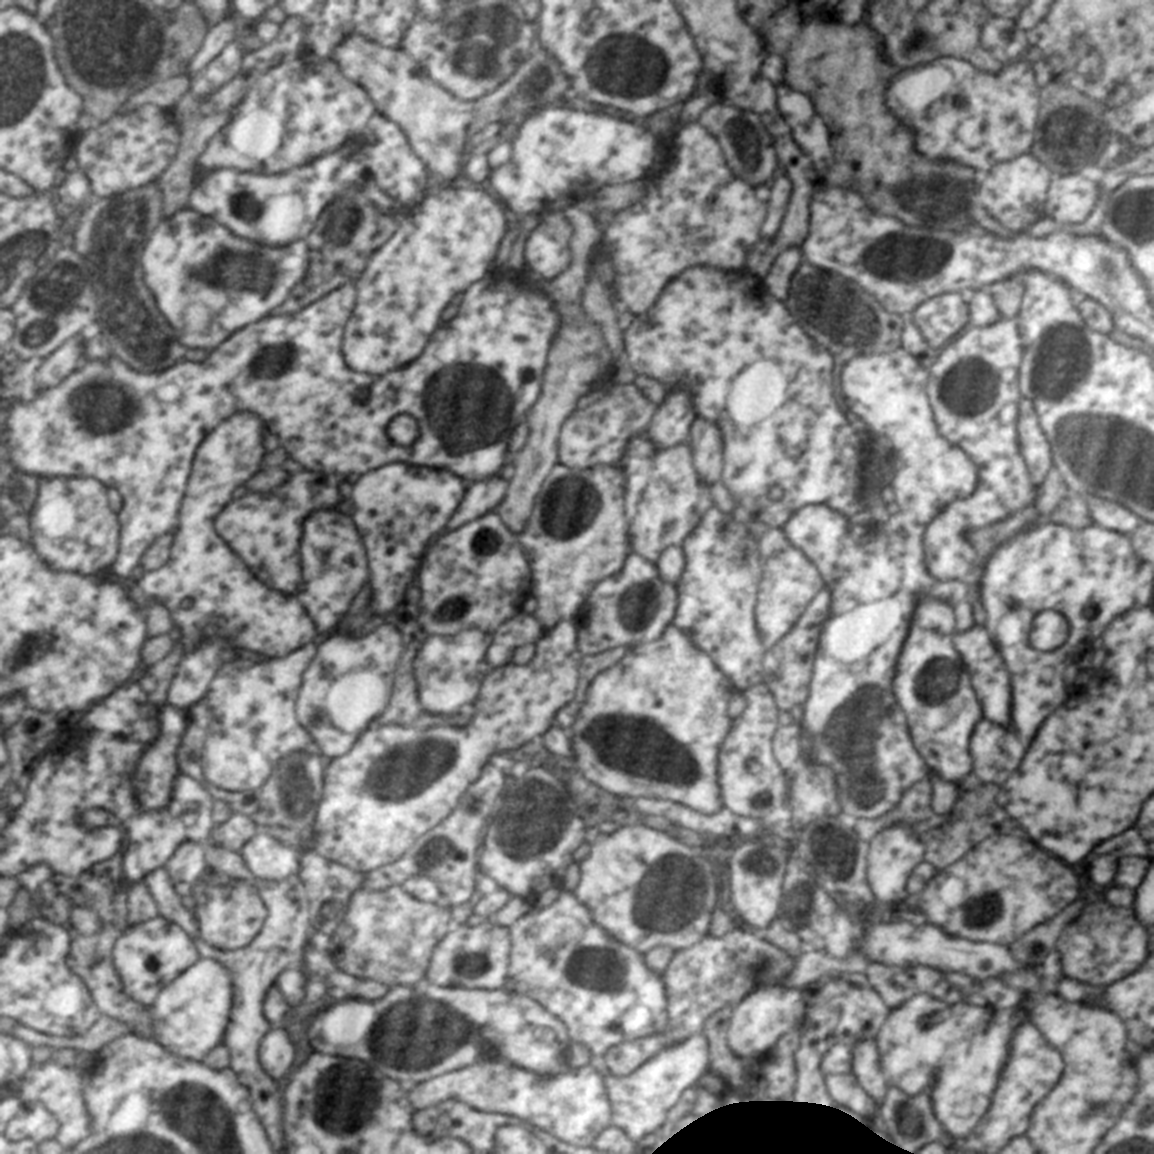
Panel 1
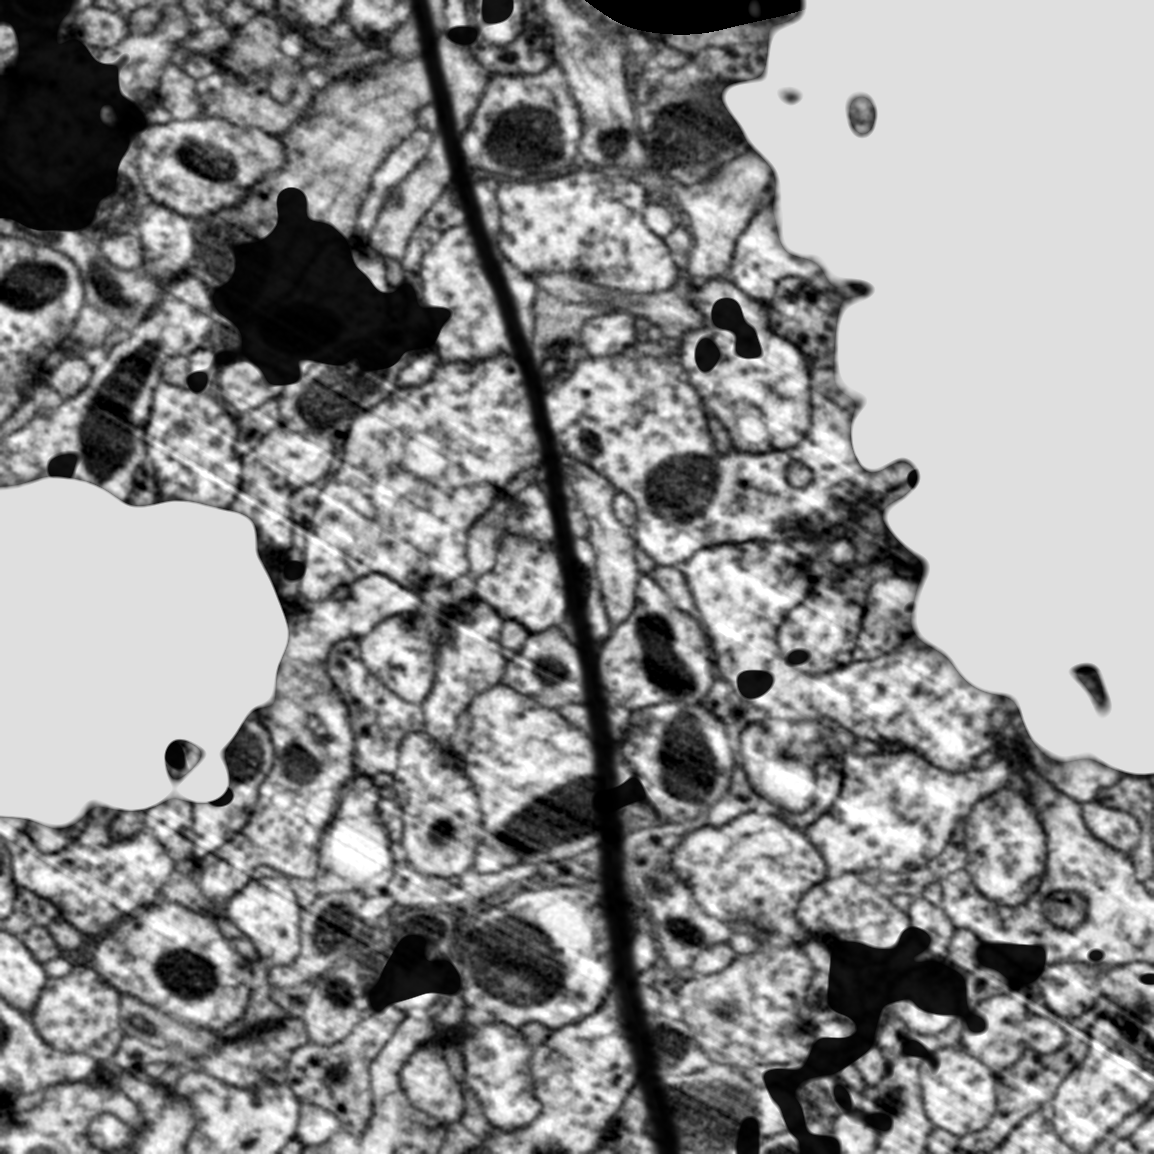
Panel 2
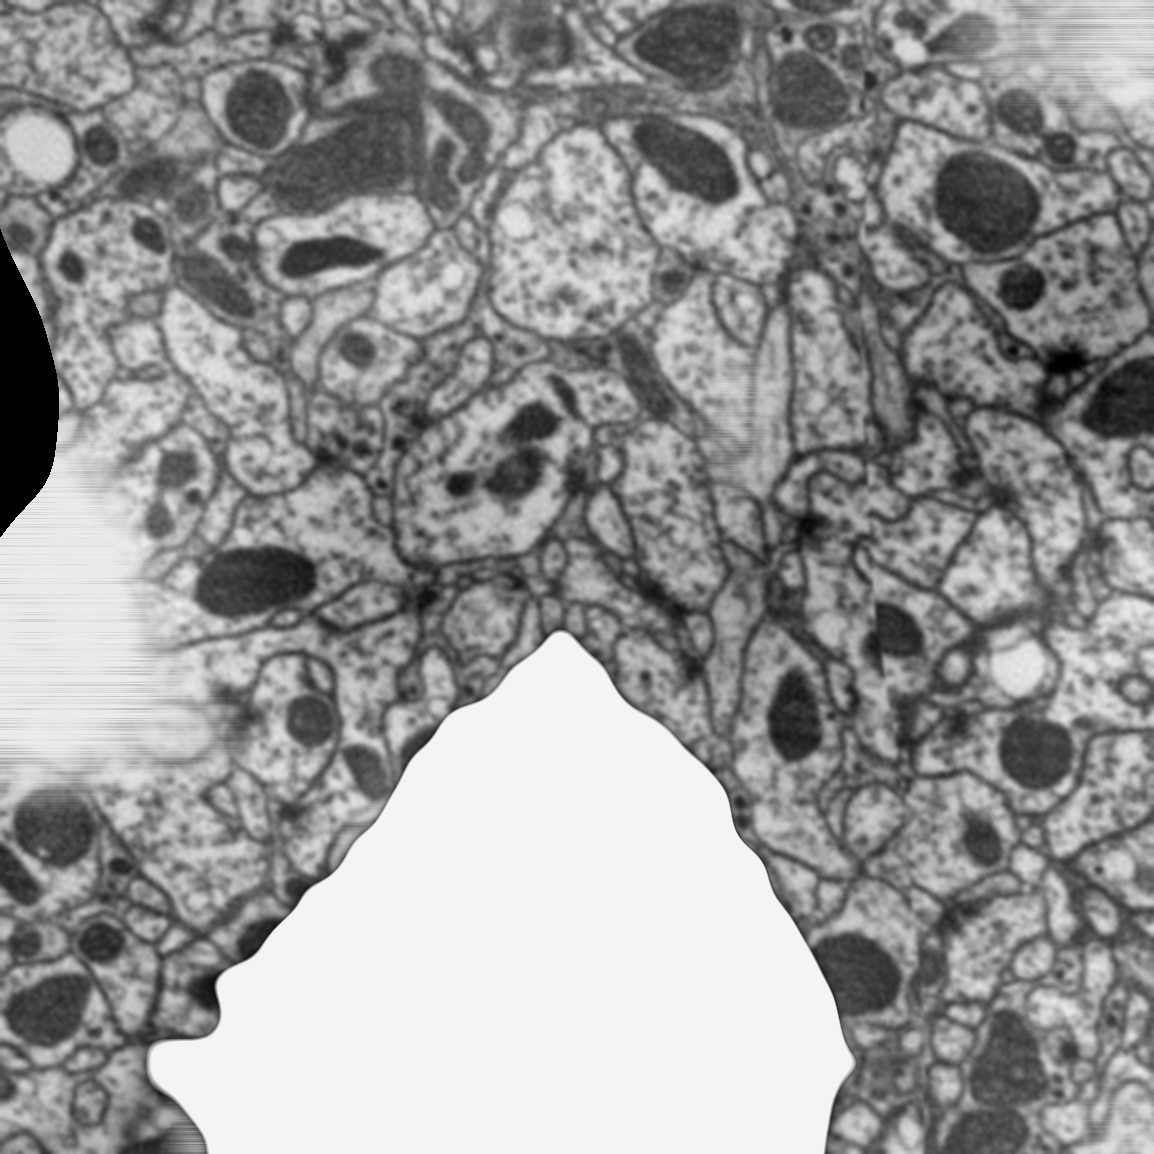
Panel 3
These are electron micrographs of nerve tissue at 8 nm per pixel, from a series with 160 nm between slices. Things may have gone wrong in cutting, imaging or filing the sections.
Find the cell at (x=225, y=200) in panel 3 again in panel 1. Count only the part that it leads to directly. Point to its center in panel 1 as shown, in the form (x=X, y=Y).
(x=1070, y=200)

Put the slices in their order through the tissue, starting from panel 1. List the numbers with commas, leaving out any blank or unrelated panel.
1, 2, 3

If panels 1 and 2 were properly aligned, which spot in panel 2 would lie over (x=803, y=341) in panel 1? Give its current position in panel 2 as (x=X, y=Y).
(x=382, y=407)

